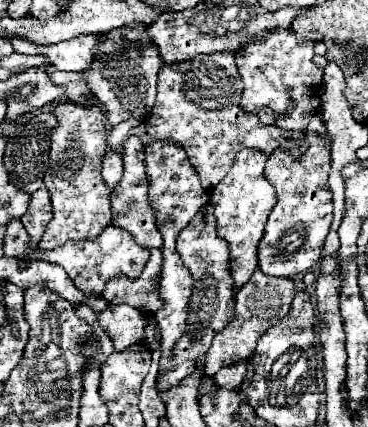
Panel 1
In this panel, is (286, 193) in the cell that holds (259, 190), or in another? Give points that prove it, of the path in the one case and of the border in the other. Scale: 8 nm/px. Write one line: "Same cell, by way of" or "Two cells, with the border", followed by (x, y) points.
Two cells, with the border (258, 267), (258, 247), (263, 237), (268, 217), (276, 204), (276, 194), (273, 185), (267, 180), (264, 173), (268, 157)

